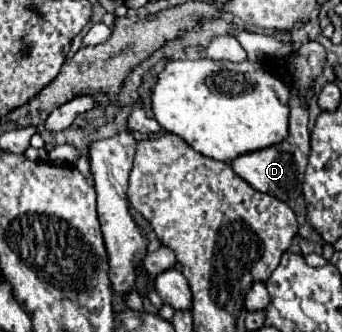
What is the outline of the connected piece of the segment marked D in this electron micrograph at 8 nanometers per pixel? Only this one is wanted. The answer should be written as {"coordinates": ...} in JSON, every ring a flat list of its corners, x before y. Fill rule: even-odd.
{"coordinates":[[276,64,272,66,274,72,284,80,284,84,290,90,290,124,288,124,288,136,278,142,272,144,268,148,262,150,254,150,248,154,240,154,238,158,234,158,230,164,234,168,234,172,244,178,254,190,270,194,278,200,294,200,302,194,302,182,304,182,304,170,308,164,308,152,310,152,310,132,308,132,308,102,314,98,314,88,308,88,306,92,300,90,298,84,294,84,286,74,288,70,284,68,284,64]]}

